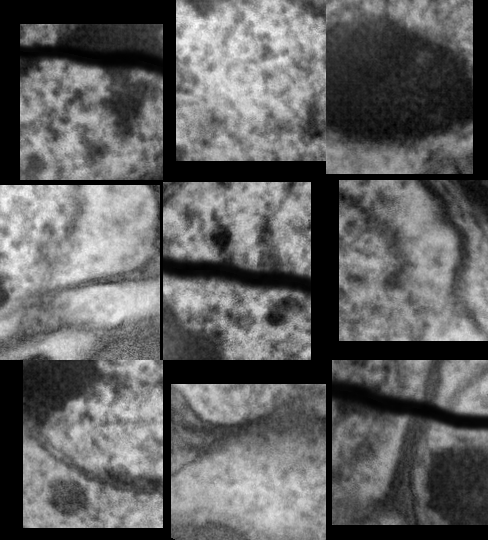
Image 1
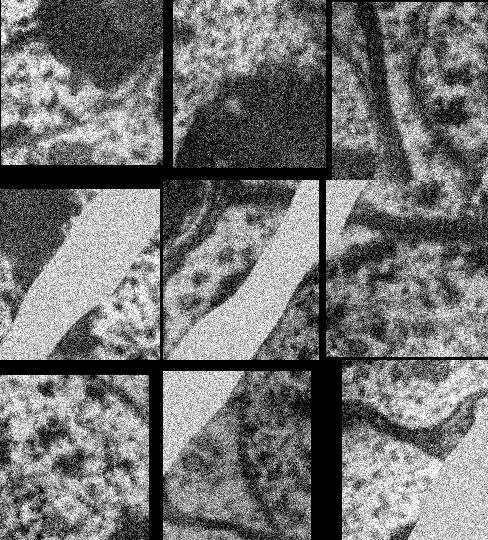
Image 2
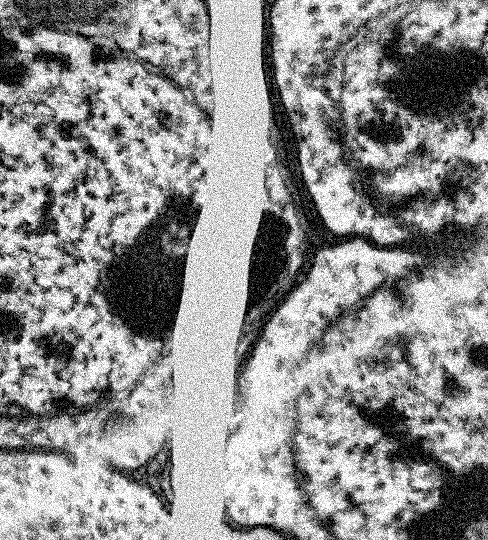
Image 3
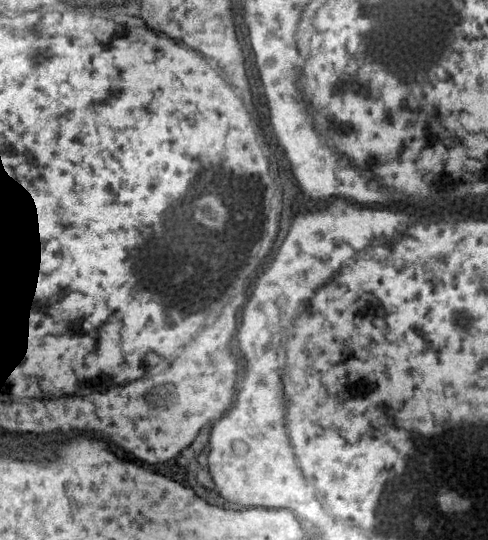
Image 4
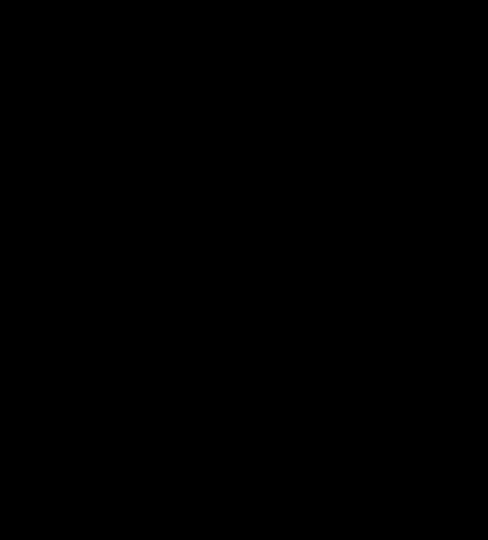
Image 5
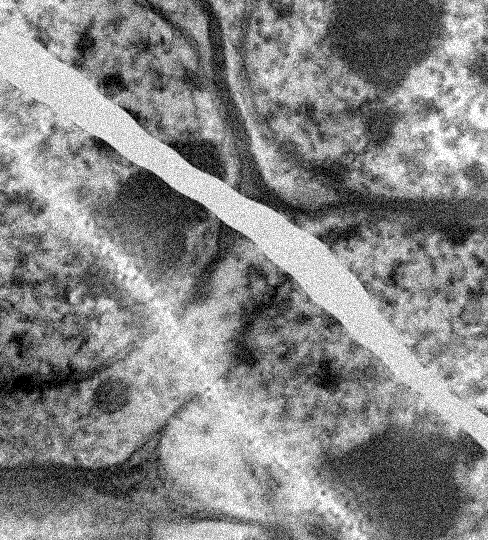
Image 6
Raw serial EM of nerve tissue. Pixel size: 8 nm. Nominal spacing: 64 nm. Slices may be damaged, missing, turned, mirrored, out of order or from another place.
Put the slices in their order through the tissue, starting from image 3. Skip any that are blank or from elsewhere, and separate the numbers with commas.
3, 4, 2, 1, 6

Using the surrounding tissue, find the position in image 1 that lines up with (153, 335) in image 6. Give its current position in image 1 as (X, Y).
(28, 436)

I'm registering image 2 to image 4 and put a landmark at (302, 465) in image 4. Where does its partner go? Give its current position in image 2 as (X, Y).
(252, 482)

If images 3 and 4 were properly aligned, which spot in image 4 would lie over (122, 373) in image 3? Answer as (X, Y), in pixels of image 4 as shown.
(163, 347)

